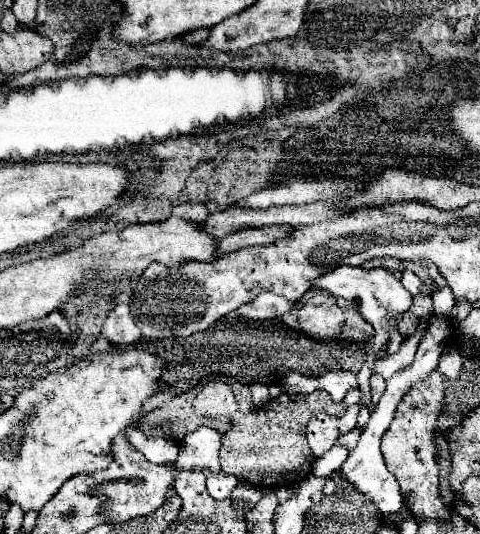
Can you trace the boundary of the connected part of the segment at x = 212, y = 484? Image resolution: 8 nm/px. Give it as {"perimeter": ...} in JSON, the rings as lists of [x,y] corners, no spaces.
{"perimeter":[[[206,471],[206,489],[210,493],[210,497],[214,499],[226,499],[226,491],[234,489],[234,477],[232,475],[212,475],[210,471]]]}

